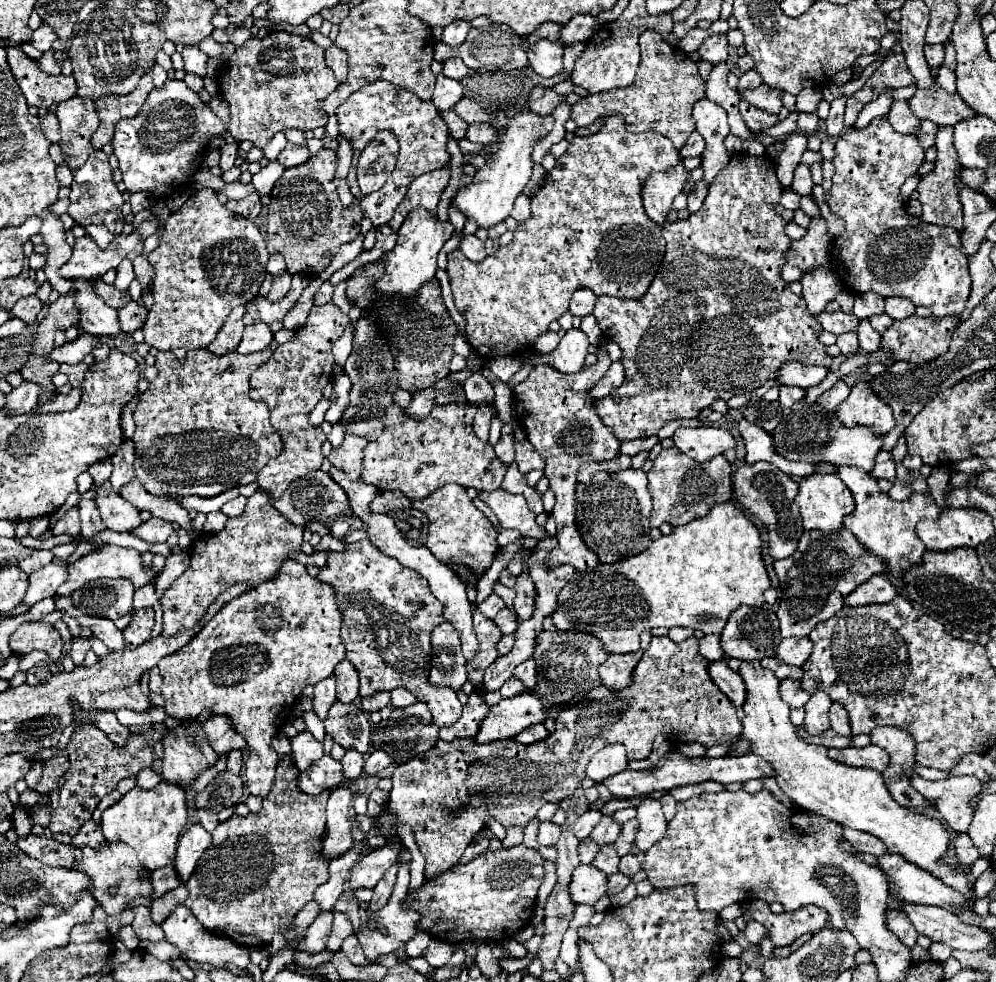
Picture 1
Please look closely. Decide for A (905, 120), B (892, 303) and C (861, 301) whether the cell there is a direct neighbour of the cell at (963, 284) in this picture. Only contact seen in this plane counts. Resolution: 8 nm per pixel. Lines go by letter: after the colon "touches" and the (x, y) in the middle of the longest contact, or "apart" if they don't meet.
A: touches (897, 130)
B: touches (903, 297)
C: touches (871, 291)

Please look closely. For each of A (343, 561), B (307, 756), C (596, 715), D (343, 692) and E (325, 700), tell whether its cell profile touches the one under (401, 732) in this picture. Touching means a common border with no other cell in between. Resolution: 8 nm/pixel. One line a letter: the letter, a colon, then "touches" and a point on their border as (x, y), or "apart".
A: touches (430, 713)
B: apart
C: touches (419, 754)
D: apart
E: apart

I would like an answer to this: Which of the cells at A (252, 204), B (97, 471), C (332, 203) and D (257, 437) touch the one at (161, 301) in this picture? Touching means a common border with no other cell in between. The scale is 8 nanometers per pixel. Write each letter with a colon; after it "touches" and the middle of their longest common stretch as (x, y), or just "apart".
A: touches (236, 213)
B: apart
C: touches (266, 249)
D: touches (185, 354)

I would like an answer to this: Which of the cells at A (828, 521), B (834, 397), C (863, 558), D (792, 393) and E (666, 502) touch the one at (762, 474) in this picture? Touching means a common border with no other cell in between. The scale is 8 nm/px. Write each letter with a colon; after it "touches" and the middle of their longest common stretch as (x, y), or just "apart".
A: touches (798, 507)
B: apart
C: touches (794, 551)
D: apart
E: touches (731, 485)

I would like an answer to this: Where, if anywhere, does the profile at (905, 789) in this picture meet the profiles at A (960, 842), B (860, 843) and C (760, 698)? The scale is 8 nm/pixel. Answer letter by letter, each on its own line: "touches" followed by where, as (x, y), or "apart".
A: apart
B: apart
C: touches (894, 798)

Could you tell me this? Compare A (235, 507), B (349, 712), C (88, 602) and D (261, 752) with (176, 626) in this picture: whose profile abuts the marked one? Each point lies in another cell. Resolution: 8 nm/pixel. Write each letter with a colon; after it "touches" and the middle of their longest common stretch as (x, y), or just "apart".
A: touches (242, 511)
B: apart
C: apart
D: touches (274, 575)

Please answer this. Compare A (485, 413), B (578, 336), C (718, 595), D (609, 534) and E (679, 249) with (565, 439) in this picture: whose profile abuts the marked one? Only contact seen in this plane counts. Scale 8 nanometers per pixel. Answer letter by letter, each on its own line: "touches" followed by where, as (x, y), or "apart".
A: apart
B: touches (558, 369)
C: touches (588, 569)
D: touches (579, 528)
E: touches (604, 423)

